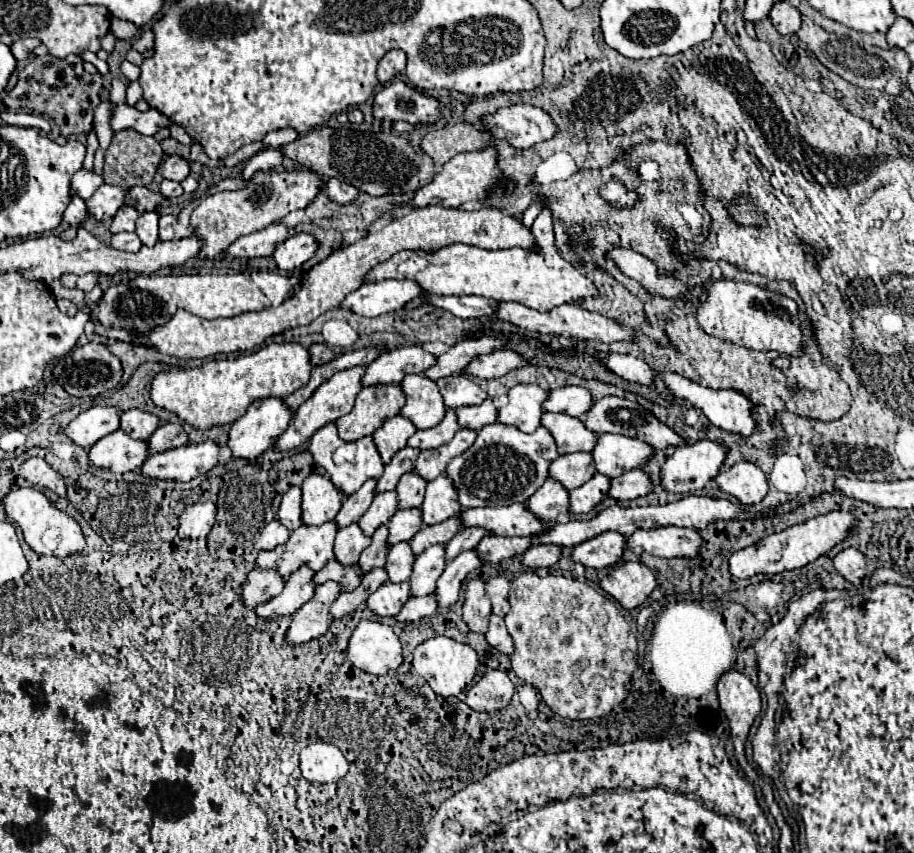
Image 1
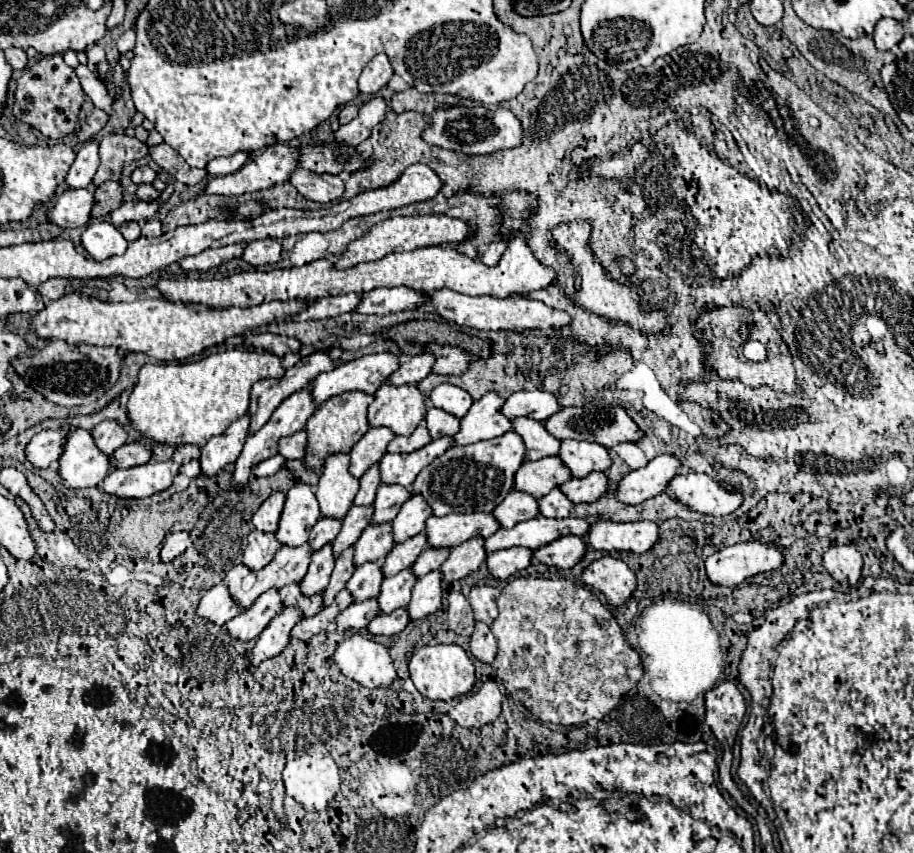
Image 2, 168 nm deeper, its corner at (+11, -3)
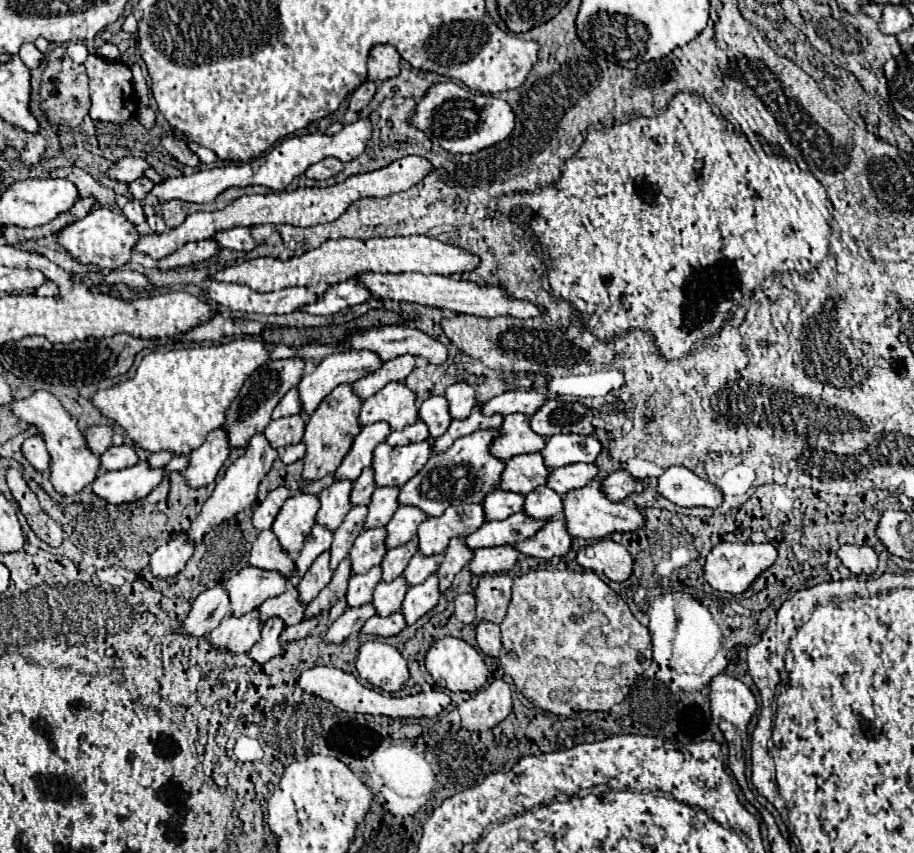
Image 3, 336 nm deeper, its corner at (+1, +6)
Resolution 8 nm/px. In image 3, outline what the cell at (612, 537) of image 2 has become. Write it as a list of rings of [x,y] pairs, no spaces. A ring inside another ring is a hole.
[[[594,481],[586,485],[584,489],[572,489],[564,495],[564,523],[566,529],[572,537],[582,537],[582,539],[602,539],[614,531],[624,533],[624,531],[634,531],[644,525],[644,517],[638,511],[634,503],[610,503],[602,491],[600,485]]]

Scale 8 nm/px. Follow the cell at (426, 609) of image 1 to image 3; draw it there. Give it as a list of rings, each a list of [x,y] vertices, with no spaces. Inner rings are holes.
[[[398,611],[398,613],[392,613],[388,617],[378,617],[378,615],[370,617],[364,623],[364,627],[360,629],[360,633],[364,633],[364,635],[376,635],[376,637],[392,637],[392,635],[398,635],[404,627],[406,627],[404,617]]]

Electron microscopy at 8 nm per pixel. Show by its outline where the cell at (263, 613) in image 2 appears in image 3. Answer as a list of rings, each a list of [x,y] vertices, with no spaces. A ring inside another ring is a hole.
[[[258,609],[244,617],[224,617],[224,621],[208,635],[208,643],[214,649],[226,649],[232,655],[248,653],[260,639]]]

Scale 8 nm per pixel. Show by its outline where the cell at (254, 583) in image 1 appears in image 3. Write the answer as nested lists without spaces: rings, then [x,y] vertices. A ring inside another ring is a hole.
[[[224,587],[206,589],[192,603],[188,617],[180,625],[180,633],[192,637],[206,637],[228,615],[230,615],[230,599]]]

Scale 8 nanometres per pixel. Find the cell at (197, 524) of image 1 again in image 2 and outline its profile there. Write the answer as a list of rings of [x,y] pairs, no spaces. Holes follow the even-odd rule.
[[[182,530],[182,532],[172,532],[172,534],[166,538],[166,542],[164,542],[164,548],[162,548],[162,552],[160,552],[160,558],[162,558],[164,562],[166,562],[166,560],[172,560],[172,558],[176,558],[178,554],[182,554],[190,544],[192,544],[190,532],[186,532],[186,530]]]

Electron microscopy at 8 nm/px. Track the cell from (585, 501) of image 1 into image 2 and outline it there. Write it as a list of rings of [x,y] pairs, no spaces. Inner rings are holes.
[[[558,488],[540,498],[540,514],[546,518],[568,518],[572,506],[574,502],[570,502],[570,498],[566,498]]]

